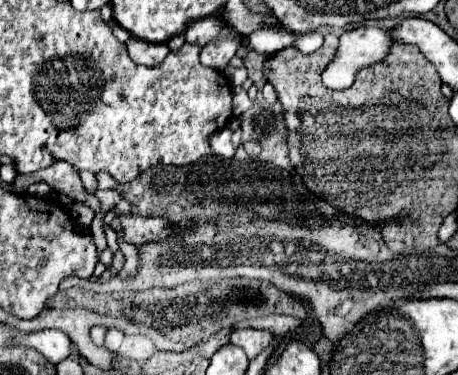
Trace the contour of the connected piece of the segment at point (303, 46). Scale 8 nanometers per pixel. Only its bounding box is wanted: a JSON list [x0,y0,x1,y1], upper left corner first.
[293,33,323,53]

